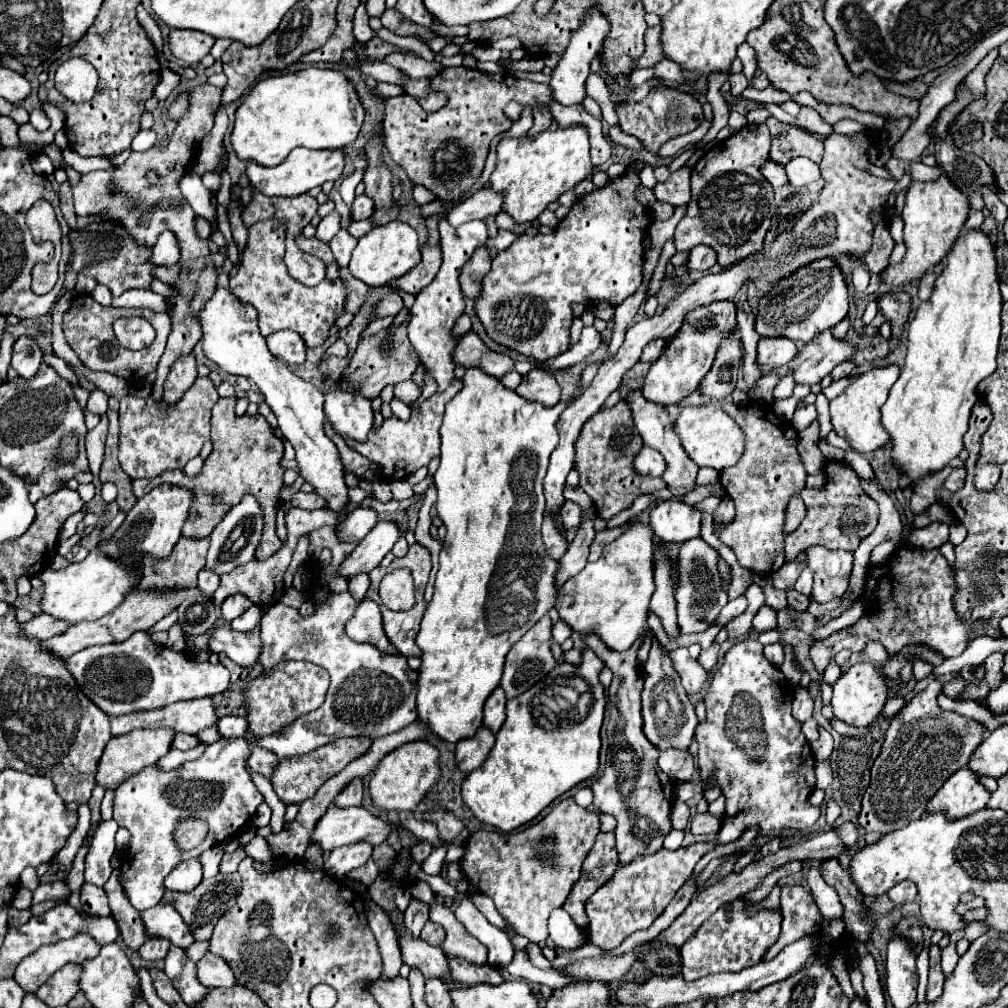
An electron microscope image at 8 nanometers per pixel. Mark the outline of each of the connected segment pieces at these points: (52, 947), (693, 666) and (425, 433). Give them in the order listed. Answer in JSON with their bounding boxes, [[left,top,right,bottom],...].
[[14,934,100,992],[668,648,708,694],[346,380,462,482]]

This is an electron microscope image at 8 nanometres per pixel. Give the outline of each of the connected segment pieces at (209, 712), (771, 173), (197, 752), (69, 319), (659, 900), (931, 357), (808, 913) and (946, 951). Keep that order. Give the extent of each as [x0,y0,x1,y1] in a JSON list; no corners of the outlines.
[[110,698,218,736],[762,162,788,188],[156,742,206,770],[64,294,170,384],[586,844,712,950],[882,230,1002,480],[763,884,822,960],[940,944,960,974]]

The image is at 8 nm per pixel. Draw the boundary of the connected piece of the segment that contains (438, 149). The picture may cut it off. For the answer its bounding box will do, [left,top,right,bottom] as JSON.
[382,66,612,202]

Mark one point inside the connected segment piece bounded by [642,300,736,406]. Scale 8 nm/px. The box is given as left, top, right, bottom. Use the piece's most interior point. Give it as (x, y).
(677, 373)

